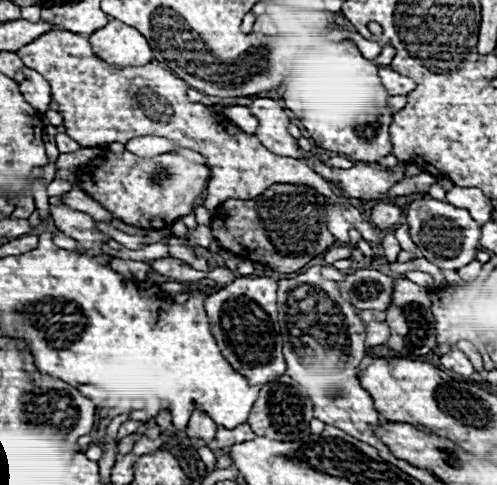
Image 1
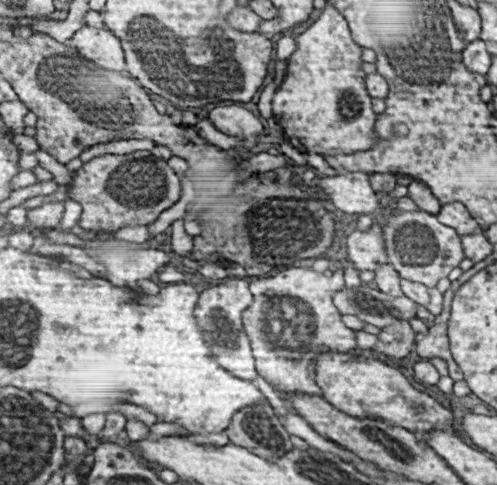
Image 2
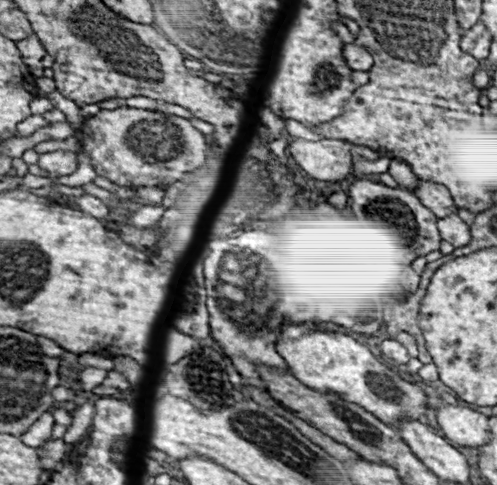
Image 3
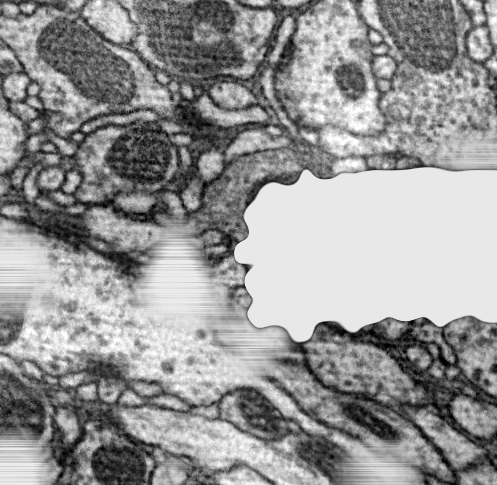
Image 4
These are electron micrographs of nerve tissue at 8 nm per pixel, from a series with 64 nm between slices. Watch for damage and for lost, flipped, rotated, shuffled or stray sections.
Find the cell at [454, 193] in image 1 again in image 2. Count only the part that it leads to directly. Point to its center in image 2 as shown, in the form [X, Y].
[454, 215]

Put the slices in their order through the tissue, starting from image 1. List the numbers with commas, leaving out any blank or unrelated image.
1, 3, 2, 4

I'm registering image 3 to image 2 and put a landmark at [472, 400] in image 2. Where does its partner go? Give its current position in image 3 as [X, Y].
[438, 385]

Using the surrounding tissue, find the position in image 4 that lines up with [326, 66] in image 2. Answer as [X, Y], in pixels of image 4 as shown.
[329, 46]

